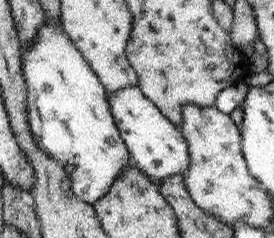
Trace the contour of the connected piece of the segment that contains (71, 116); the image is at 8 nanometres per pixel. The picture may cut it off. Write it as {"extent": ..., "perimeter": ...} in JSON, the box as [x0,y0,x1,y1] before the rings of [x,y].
{"extent":[20,18,132,205],"perimeter":[[[46,18],[36,42],[30,46],[21,44],[20,61],[26,79],[26,108],[34,141],[66,169],[76,197],[93,205],[108,194],[112,182],[132,165],[100,78],[68,38],[63,23]]]}

